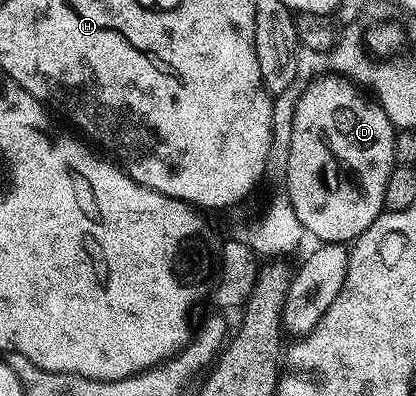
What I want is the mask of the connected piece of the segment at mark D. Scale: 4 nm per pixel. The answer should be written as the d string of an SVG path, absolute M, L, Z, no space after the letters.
M340 73L324 75L307 87L295 109L290 159L283 168L287 198L306 232L321 243L352 244L385 210L387 177L395 166L395 128L380 103L357 91L358 84Z

